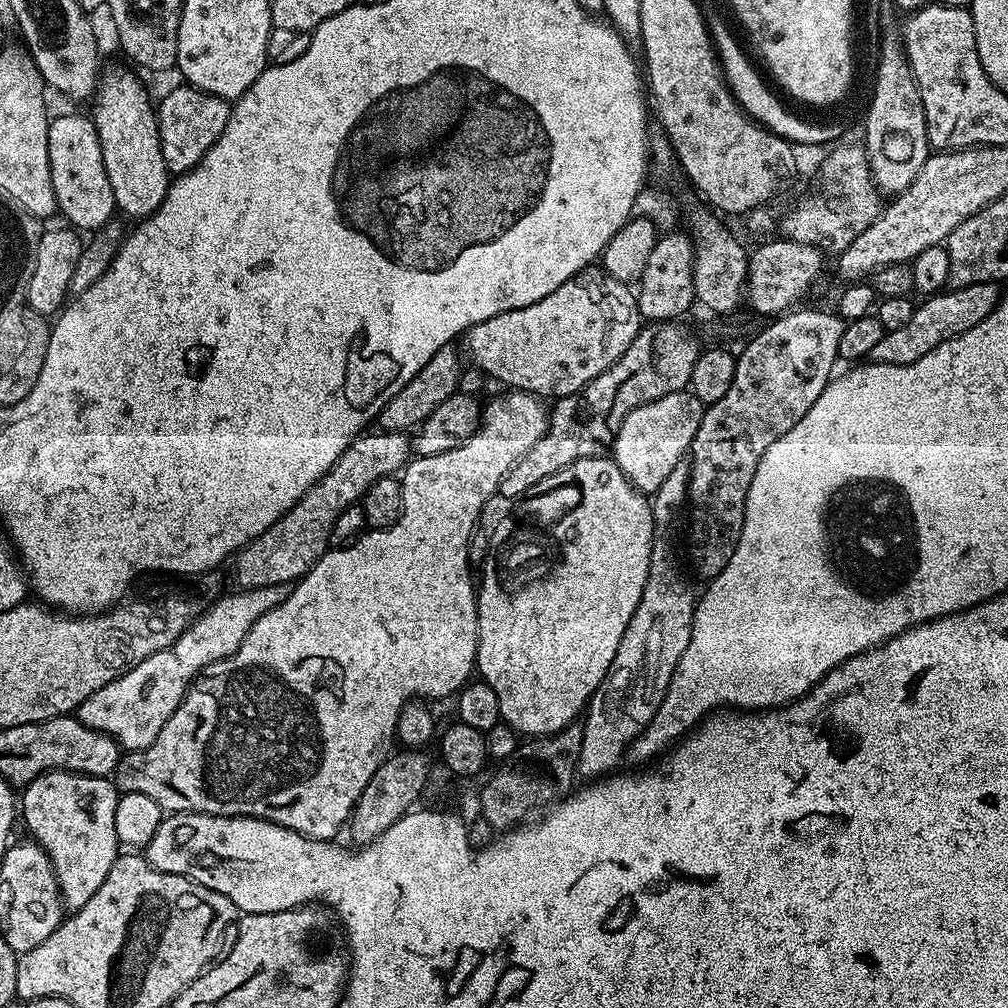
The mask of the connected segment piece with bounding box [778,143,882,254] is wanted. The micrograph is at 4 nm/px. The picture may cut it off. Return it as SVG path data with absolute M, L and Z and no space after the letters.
M859 143L843 144L833 147L833 152L825 158L816 192L802 197L796 209L778 224L787 239L814 246L825 254L844 252L846 246L850 246L850 242L854 242L870 222L877 220L882 211L882 196L872 180L865 149Z

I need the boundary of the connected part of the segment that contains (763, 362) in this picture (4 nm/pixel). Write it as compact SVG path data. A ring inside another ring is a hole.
M803 308L775 317L765 323L768 325L756 337L748 340L746 350L736 357L734 382L730 390L726 390L725 396L718 398L718 402L705 407L698 434L694 434L687 499L690 512L692 508L692 521L688 524L688 552L693 556L692 564L697 574L703 578L717 576L726 562L734 558L738 538L742 538L746 494L750 490L750 482L754 482L754 470L758 470L762 454L766 454L770 445L778 442L786 430L794 430L794 426L802 422L806 410L818 402L818 394L822 394L828 381L833 379L832 367L838 364L838 338L842 338L845 321L831 311Z

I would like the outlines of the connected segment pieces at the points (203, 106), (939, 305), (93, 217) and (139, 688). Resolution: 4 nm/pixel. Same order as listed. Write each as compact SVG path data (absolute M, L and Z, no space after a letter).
M183 86L172 88L158 100L156 121L160 124L160 145L162 158L169 173L188 172L204 157L206 150L218 142L222 130L228 125L229 101L221 96L212 96L201 88Z
M995 283L971 284L965 288L949 287L947 290L937 292L934 296L921 299L910 314L910 322L898 330L885 332L882 342L874 346L871 359L878 364L893 364L906 366L910 362L918 362L922 354L930 354L934 346L942 346L950 338L970 330L970 326L978 326L982 318L986 318L1000 303L1002 295Z
M87 115L60 116L56 120L55 117L48 126L48 157L56 207L73 229L95 230L113 219L117 211L114 190L110 190L110 178L106 178L98 130L91 118Z
M275 584L245 588L236 590L233 596L221 596L170 646L158 650L158 654L150 654L146 662L138 662L138 666L129 672L106 682L102 690L94 690L94 694L80 704L78 718L86 726L112 736L121 749L137 752L148 748L150 742L158 738L162 726L166 726L170 714L174 714L174 710L178 710L184 701L193 680L215 660L234 654L250 634L250 626L254 626L262 614L281 604L289 591L289 585Z

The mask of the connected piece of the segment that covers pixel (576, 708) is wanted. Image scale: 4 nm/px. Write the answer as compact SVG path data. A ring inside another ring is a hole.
M607 455L587 456L558 470L558 474L550 474L550 478L542 478L542 482L523 497L524 512L528 518L535 521L540 516L536 500L544 490L570 490L570 482L582 484L584 502L562 526L566 536L562 538L566 560L540 562L540 528L535 522L508 524L490 532L486 557L488 573L478 580L478 676L480 672L479 679L498 694L501 721L524 738L552 736L561 732L587 709L588 701L610 670L610 662L614 662L618 642L622 642L622 634L626 634L626 626L630 626L634 610L638 610L650 570L652 540L658 531L649 497L638 491L626 474L622 474L615 459Z

